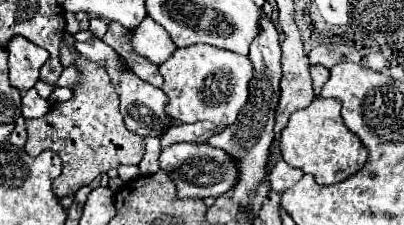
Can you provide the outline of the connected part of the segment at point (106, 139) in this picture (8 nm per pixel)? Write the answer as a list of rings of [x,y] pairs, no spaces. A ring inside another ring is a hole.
[[[83,55],[79,57],[79,69],[81,69],[81,83],[79,87],[73,89],[73,97],[65,103],[53,103],[49,107],[49,113],[39,117],[39,119],[27,119],[27,143],[25,143],[25,151],[29,155],[37,155],[45,149],[51,149],[55,151],[61,161],[63,161],[63,173],[59,175],[59,179],[53,181],[53,193],[61,199],[65,195],[73,195],[79,187],[83,185],[89,185],[95,177],[99,177],[101,173],[113,169],[113,167],[119,167],[121,163],[125,165],[137,165],[143,157],[143,147],[141,147],[141,139],[137,133],[131,133],[127,131],[127,127],[123,125],[123,117],[119,113],[119,97],[115,95],[113,87],[111,87],[111,81],[105,73],[103,67],[95,65],[93,61],[85,59]]]

